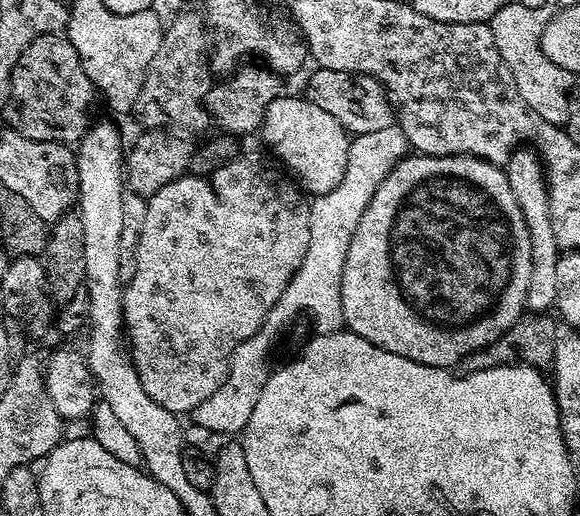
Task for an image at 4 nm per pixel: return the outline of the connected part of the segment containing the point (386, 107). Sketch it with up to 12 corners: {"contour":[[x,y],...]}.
{"contour":[[313,70],[308,98],[349,136],[394,125],[374,77]]}

